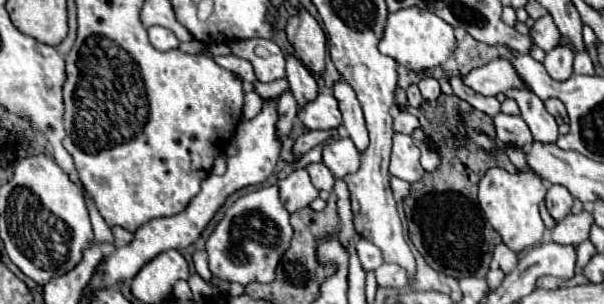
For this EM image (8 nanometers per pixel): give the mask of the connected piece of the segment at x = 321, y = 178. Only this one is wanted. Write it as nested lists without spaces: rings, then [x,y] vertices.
[[[311,163],[305,169],[307,169],[309,177],[311,177],[311,183],[317,189],[323,189],[323,191],[331,191],[333,189],[335,177],[331,175],[331,171],[327,171],[327,167],[323,167],[323,163]]]

